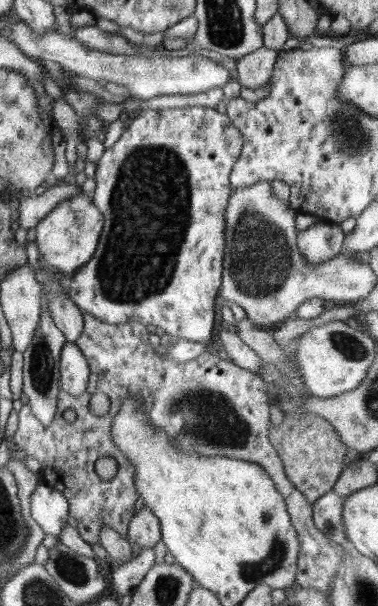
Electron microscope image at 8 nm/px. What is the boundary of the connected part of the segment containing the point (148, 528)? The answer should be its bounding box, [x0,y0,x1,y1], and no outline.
[125,509,161,549]

